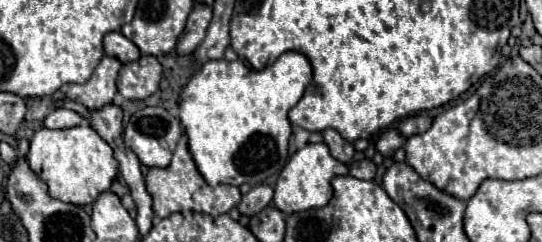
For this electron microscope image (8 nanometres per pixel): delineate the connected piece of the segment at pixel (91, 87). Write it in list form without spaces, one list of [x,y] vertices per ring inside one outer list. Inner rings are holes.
[[[103,56],[93,76],[85,84],[69,84],[65,96],[73,102],[87,106],[89,110],[99,110],[105,104],[111,104],[117,94],[117,72],[121,62],[113,56]]]

